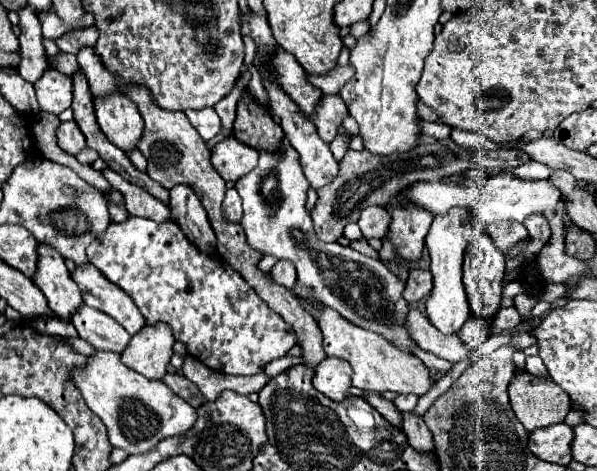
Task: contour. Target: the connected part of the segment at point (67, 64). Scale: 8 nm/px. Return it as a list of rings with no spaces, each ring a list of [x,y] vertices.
[[[59,51],[59,55],[55,55],[55,57],[47,57],[47,65],[55,67],[57,71],[61,71],[61,73],[65,73],[69,77],[79,71],[79,63],[77,63],[75,55],[63,53],[63,51]]]

